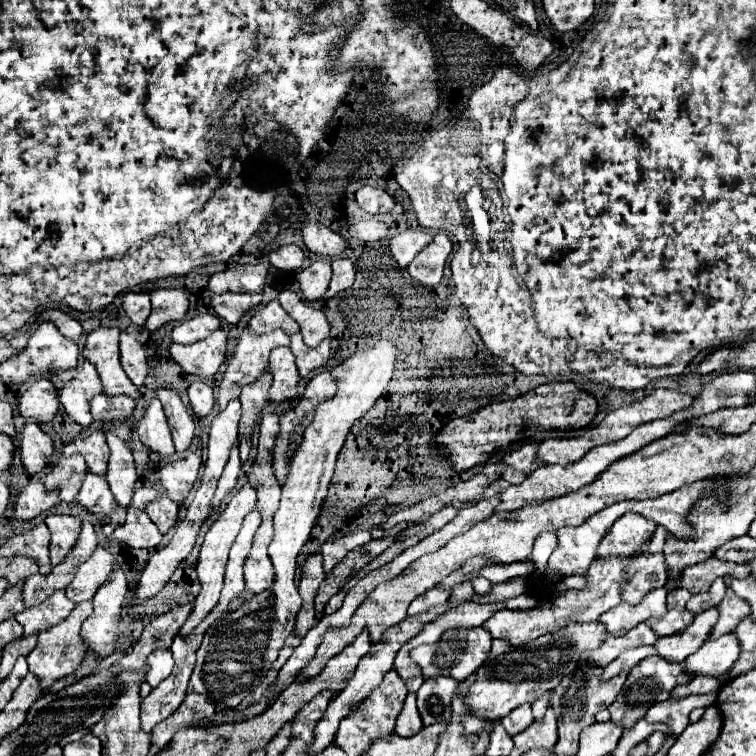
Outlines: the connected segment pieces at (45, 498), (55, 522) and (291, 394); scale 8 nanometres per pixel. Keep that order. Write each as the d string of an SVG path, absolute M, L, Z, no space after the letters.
M31 482L15 504L15 518L29 522L39 514L51 510L59 502L59 492L47 492L41 482Z
M49 514L45 520L49 532L51 532L51 564L61 564L65 560L67 552L75 546L75 540L79 540L79 528L81 522L67 514Z
M275 348L271 352L269 370L273 374L271 402L287 402L297 398L299 374L295 366L295 356L289 348Z

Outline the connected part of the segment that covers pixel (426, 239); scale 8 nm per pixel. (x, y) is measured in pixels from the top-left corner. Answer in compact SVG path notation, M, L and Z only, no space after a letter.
M405 230L391 240L389 250L391 250L393 258L397 260L397 264L401 268L407 268L411 264L411 260L417 256L417 252L423 250L433 240L433 236L435 234L427 232L427 230Z

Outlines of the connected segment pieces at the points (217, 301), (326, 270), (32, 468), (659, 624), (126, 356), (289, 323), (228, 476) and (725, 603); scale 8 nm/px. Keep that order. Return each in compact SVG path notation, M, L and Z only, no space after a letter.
M225 292L225 294L215 294L211 298L211 304L217 312L219 318L227 320L229 324L237 324L241 320L241 316L255 308L261 302L261 294L233 294L233 292Z
M327 258L315 260L309 268L301 270L297 276L301 292L303 292L305 300L309 300L309 302L323 298L323 294L329 288L329 280L331 280L331 264Z
M29 422L21 434L19 450L27 472L33 476L51 462L55 448L53 448L53 440L43 430L35 422Z
M677 588L667 594L667 614L663 618L651 618L647 624L659 634L659 636L671 636L683 632L691 622L693 614L685 608L687 600L691 598L691 592Z
M121 332L121 366L135 386L141 386L147 378L147 356L143 346L127 332Z
M271 300L267 306L257 310L255 316L251 318L249 326L251 326L251 332L255 332L257 336L261 332L273 332L277 328L281 328L287 334L299 330L299 324L281 308L279 300Z
M235 442L233 450L231 450L231 456L229 456L229 462L227 462L227 466L223 470L223 476L219 478L219 486L217 486L217 492L213 496L211 514L215 514L219 510L219 506L223 504L223 500L227 498L227 494L235 490L239 474L241 474L241 460L239 460L239 444Z
M727 588L725 598L719 604L719 622L715 624L711 638L733 632L737 628L737 624L749 614L751 614L751 606L747 604L747 600L737 598L735 592L731 592L731 588Z

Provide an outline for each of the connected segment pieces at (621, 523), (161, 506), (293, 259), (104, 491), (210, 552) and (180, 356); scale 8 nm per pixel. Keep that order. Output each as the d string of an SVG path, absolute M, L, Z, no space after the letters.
M627 512L609 528L603 536L597 556L635 556L641 552L641 546L651 540L657 524L647 520L641 514Z
M165 494L157 502L149 504L145 508L145 512L151 518L151 522L159 528L161 534L167 534L167 530L171 526L175 526L175 522L179 520L179 506L175 502L171 502L171 500L167 500Z
M295 244L283 246L283 248L279 248L279 250L275 250L275 252L269 254L269 262L277 270L283 270L283 272L295 272L295 270L299 270L303 266L303 258L305 258L303 250L299 246L295 246Z
M87 472L85 482L83 482L83 486L81 486L75 502L79 506L83 506L85 510L89 510L91 514L95 514L97 520L101 520L103 534L107 538L125 520L125 512L127 510L123 510L121 506L115 504L113 494L109 490L109 484L107 484L107 480L103 476L97 476L97 474Z
M245 484L241 490L237 490L231 496L231 502L227 504L227 508L221 512L221 516L211 524L209 532L205 534L205 540L203 540L203 546L201 546L201 552L199 552L199 562L197 562L197 574L199 574L199 582L201 582L201 592L199 592L199 596L195 600L195 606L193 606L191 616L187 618L187 622L181 628L183 636L187 636L215 608L215 604L219 600L219 592L223 588L223 572L225 572L229 548L235 542L235 538L237 538L237 532L241 528L243 518L255 508L255 500L257 500L255 498L255 490L249 484Z
M219 328L207 340L195 344L171 344L173 360L187 372L199 378L211 378L217 374L219 366L225 362L227 354L227 336Z

